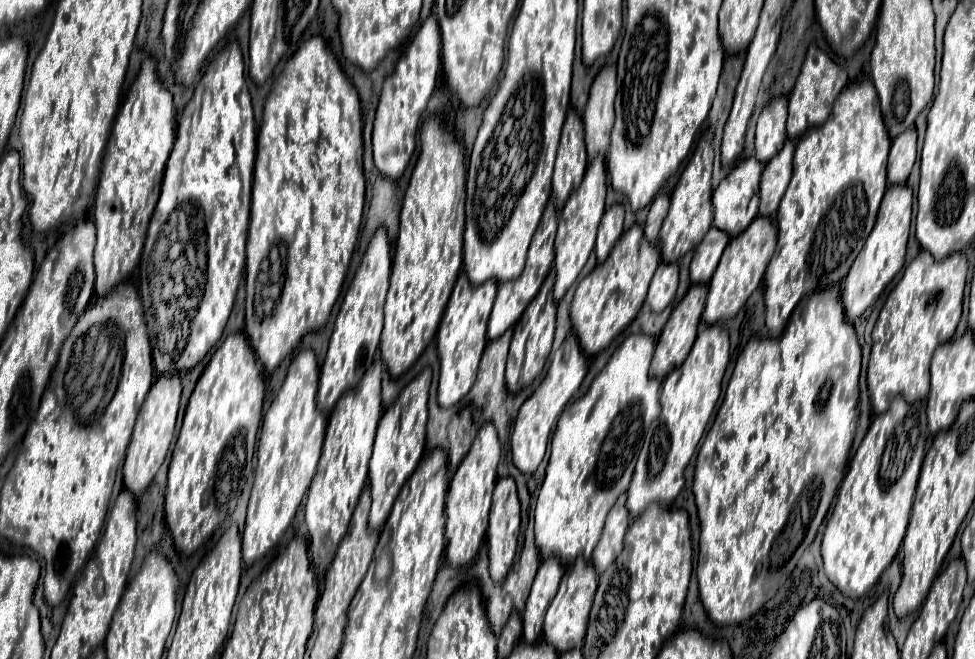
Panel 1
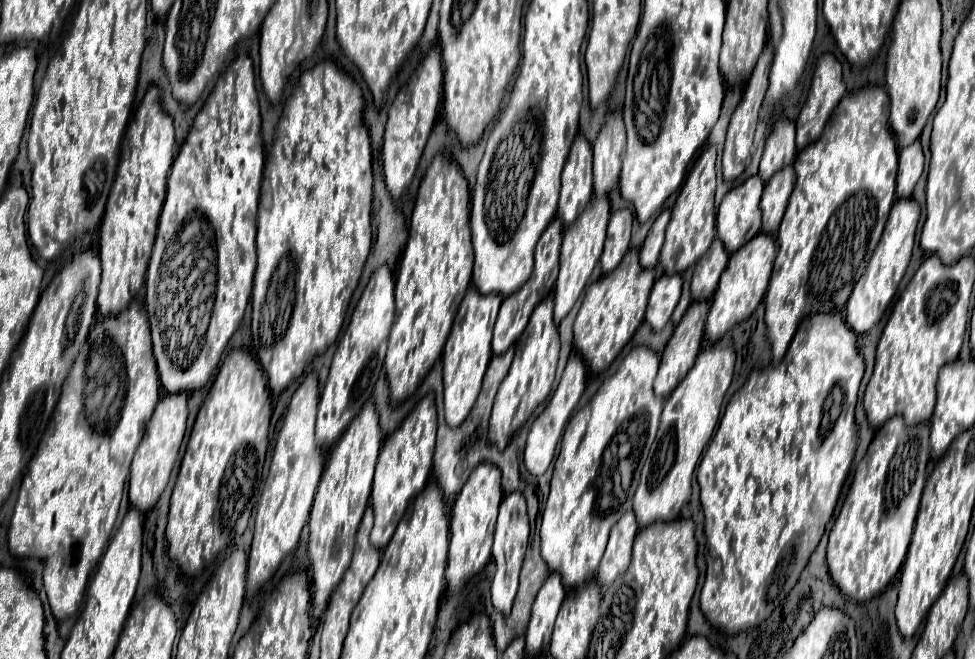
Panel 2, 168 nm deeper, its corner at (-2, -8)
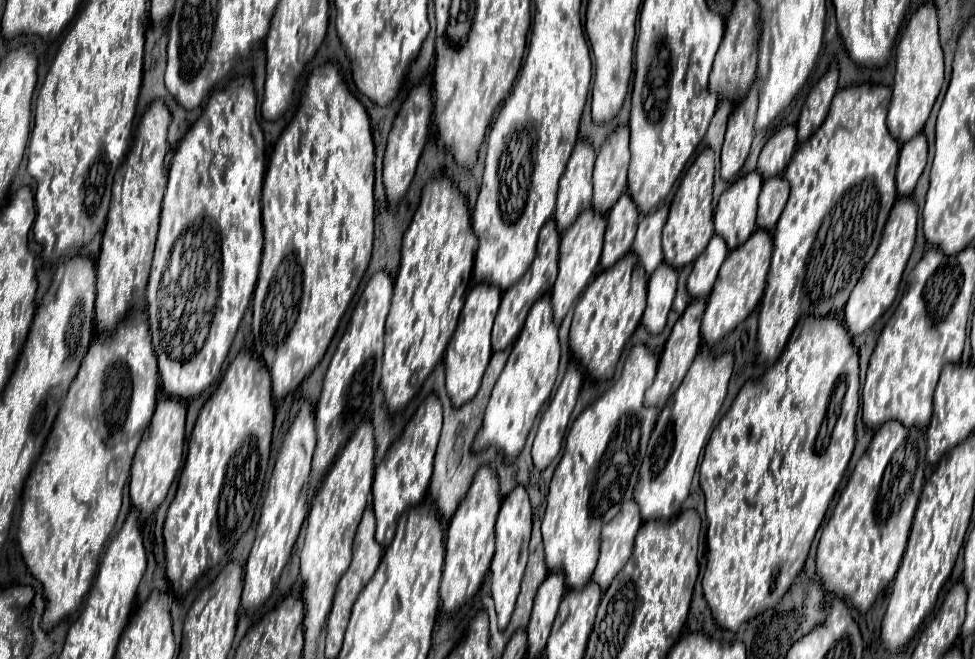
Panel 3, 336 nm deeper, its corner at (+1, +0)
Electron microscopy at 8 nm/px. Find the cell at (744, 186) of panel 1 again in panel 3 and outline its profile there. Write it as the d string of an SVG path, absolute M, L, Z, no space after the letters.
M755 170L739 178L727 188L715 208L715 234L725 238L729 250L735 250L755 232L757 196L761 192L763 178Z

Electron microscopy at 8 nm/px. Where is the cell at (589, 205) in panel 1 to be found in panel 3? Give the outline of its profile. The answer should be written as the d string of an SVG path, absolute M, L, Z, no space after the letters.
M593 208L585 210L585 214L581 214L581 218L577 218L577 222L565 230L565 234L561 236L561 250L559 250L559 276L557 282L553 286L553 316L555 316L555 324L561 324L565 314L569 312L569 308L575 304L575 300L583 294L583 290L587 288L597 264L599 264L599 256L601 256L601 248L603 248L603 234L605 234L605 218L601 214L597 214Z

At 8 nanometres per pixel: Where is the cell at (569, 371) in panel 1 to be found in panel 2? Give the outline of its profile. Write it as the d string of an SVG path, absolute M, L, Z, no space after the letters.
M572 354L568 358L568 364L566 364L564 374L560 378L560 384L554 390L548 406L544 408L544 412L530 426L530 432L528 432L528 438L526 438L526 448L524 448L524 466L526 466L526 470L530 474L540 476L540 474L544 474L548 470L548 466L550 466L550 462L554 458L556 444L562 438L562 432L566 428L566 422L568 422L574 406L578 404L582 392L584 392L584 384L586 384L586 366L584 366L584 360L578 354Z

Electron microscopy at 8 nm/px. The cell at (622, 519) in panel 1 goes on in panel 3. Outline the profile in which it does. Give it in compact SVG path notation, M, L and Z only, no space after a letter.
M635 500L625 502L621 512L601 530L601 556L593 574L593 582L607 590L617 572L627 564L633 552L633 540L641 528L641 514Z

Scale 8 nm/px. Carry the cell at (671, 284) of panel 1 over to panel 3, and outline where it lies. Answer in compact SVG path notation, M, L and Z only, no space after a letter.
M661 264L649 278L649 296L643 313L641 324L647 328L649 334L661 334L667 324L667 314L671 310L675 290L677 290L678 271Z

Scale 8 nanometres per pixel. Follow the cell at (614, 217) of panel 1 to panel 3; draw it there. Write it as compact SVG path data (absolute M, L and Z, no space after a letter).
M623 194L607 214L607 232L601 254L601 268L611 268L631 250L637 232L639 210L629 194Z

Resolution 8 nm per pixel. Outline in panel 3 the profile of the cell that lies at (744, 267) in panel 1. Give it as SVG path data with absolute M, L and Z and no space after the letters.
M755 230L749 242L741 244L737 250L731 250L727 260L722 264L713 292L709 296L703 322L701 322L701 336L713 348L717 346L725 334L729 334L737 324L741 324L759 304L767 282L767 270L773 252L773 238L765 230Z

